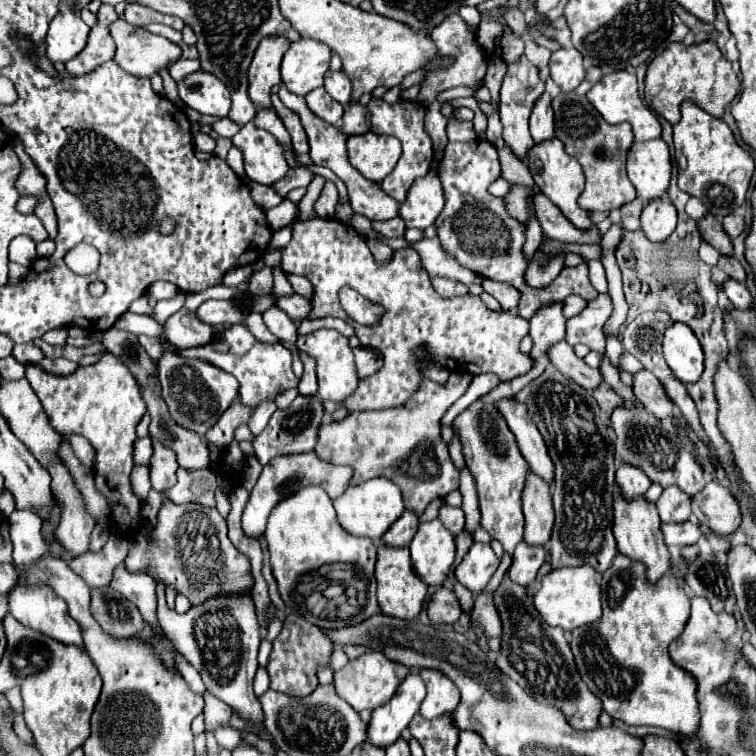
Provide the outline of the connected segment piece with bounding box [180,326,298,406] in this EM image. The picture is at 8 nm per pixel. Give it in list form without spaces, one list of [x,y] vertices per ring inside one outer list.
[[[232,326],[220,334],[214,342],[202,346],[202,348],[190,348],[190,350],[180,350],[182,356],[190,358],[202,358],[232,376],[240,382],[240,400],[246,406],[258,406],[262,400],[270,398],[274,400],[278,390],[288,390],[298,386],[298,378],[292,374],[292,356],[286,352],[282,344],[264,344],[254,340],[250,332],[246,332],[246,326]]]

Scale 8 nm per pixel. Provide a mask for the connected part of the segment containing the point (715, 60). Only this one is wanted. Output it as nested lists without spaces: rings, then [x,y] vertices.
[[[712,40],[684,46],[670,44],[662,54],[658,54],[646,72],[646,90],[644,98],[656,114],[664,116],[670,124],[680,120],[680,104],[684,100],[692,100],[708,114],[722,118],[724,108],[736,98],[740,92],[740,80],[732,68],[732,64],[722,56],[718,46]]]

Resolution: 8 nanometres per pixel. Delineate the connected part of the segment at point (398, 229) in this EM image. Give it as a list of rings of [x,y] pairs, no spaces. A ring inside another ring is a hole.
[[[396,216],[396,218],[390,218],[390,220],[382,220],[382,222],[372,222],[372,228],[380,234],[386,234],[386,236],[402,236],[404,234],[404,222]]]

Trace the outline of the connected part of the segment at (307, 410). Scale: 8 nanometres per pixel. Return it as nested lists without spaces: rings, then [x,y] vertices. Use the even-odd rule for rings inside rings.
[[[298,394],[286,410],[276,410],[272,414],[268,426],[264,428],[264,432],[254,438],[252,444],[254,444],[258,462],[262,462],[262,466],[264,466],[274,456],[280,456],[280,454],[300,454],[300,452],[314,450],[314,446],[318,442],[318,428],[322,424],[322,416],[324,416],[324,406],[322,406],[322,400],[318,398],[318,394],[316,396]]]

